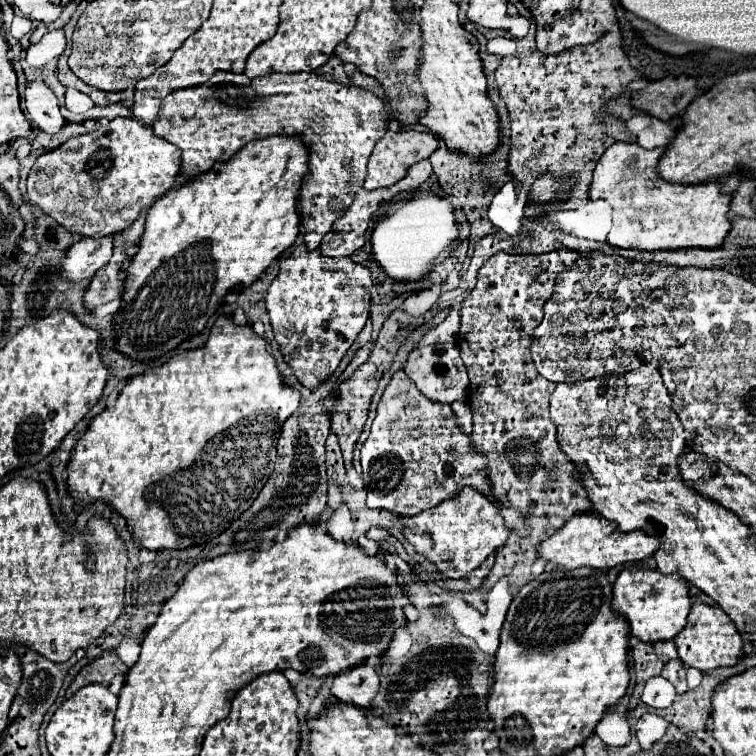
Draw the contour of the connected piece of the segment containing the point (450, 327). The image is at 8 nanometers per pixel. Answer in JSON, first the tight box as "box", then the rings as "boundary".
{"box":[419,308,459,346],"boundary":[[[453,308],[449,312],[449,316],[443,320],[443,324],[439,324],[437,328],[429,330],[423,340],[419,342],[419,346],[427,346],[427,344],[437,344],[437,342],[453,342],[459,330],[459,310]]]}

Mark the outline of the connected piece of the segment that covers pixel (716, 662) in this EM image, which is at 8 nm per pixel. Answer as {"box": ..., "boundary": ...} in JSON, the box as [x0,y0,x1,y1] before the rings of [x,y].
{"box":[673,596,741,672],"boundary":[[[693,596],[693,608],[687,620],[687,626],[673,638],[673,642],[677,644],[677,652],[679,658],[685,666],[693,666],[701,672],[709,672],[711,668],[717,666],[731,666],[737,662],[739,654],[741,654],[741,634],[737,632],[733,620],[719,610],[717,606],[709,606],[705,604],[701,598]]]}

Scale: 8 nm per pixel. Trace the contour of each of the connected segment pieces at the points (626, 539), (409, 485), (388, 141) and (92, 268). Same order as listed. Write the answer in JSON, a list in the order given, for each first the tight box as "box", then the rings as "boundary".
[{"box":[537,514,659,570],"boundary":[[[573,514],[563,528],[559,528],[553,536],[549,536],[547,540],[543,540],[537,548],[537,554],[541,560],[549,562],[555,568],[565,568],[565,570],[575,570],[575,568],[599,568],[599,570],[607,570],[613,568],[617,564],[625,564],[625,562],[637,562],[643,560],[647,556],[651,556],[657,550],[659,542],[649,536],[643,534],[641,530],[633,530],[633,532],[619,532],[615,528],[615,524],[611,524],[609,520],[597,516],[597,514]]]},{"box":[361,372,495,516],"boundary":[[[405,372],[393,374],[377,406],[377,416],[373,420],[369,438],[361,448],[363,482],[367,490],[369,508],[383,508],[393,514],[407,516],[413,512],[423,512],[427,508],[433,508],[439,500],[447,500],[447,496],[455,496],[455,492],[465,484],[473,486],[475,490],[495,500],[489,492],[491,488],[487,484],[485,464],[487,464],[485,456],[479,456],[473,442],[467,436],[463,436],[463,432],[459,432],[455,424],[455,414],[449,404],[435,404],[427,400]]]},{"box":[363,130,439,190],"boundary":[[[387,130],[387,134],[373,148],[373,154],[371,154],[369,164],[367,164],[367,178],[365,178],[363,186],[367,190],[373,190],[373,188],[395,184],[397,180],[401,180],[405,176],[409,166],[429,158],[437,150],[437,146],[439,146],[437,138],[429,132],[415,132],[415,130],[397,130],[397,132],[393,132],[393,130]]]},{"box":[61,234,115,282],"boundary":[[[115,234],[101,236],[101,238],[85,236],[79,242],[75,242],[67,250],[61,262],[63,278],[71,282],[93,278],[93,274],[109,262],[111,252],[113,252],[113,238]]]}]

